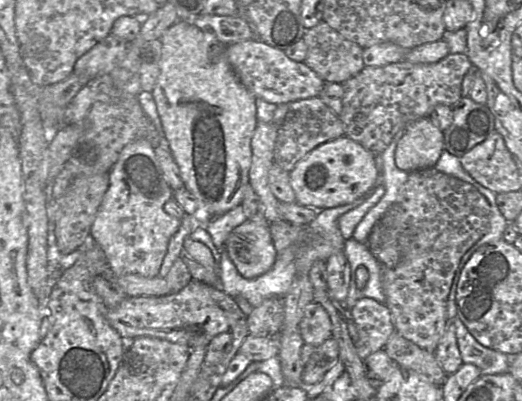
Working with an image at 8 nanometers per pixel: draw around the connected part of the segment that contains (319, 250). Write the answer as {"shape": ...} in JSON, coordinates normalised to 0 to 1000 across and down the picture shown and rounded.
{"shape":[[[703,476],[699,484],[680,496],[672,506],[649,511],[636,519],[609,521],[605,544],[592,559],[594,574],[605,586],[600,601],[590,601],[575,611],[557,611],[540,628],[531,631],[523,666],[510,681],[483,696],[467,693],[454,673],[452,663],[441,646],[435,623],[425,623],[423,646],[416,658],[418,683],[421,688],[423,721],[446,743],[452,738],[467,741],[485,766],[494,766],[502,753],[521,738],[546,741],[550,733],[567,678],[590,683],[600,656],[615,648],[625,653],[626,646],[644,628],[659,626],[659,603],[649,569],[648,544],[695,506],[716,476]]]}

